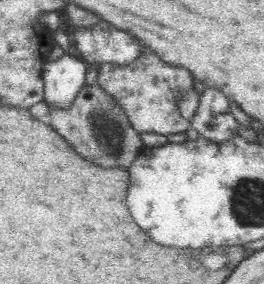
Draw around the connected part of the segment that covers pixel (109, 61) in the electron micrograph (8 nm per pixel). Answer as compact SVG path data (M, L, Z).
M106 21L87 31L76 30L75 40L79 58L89 67L127 67L139 61L144 54L140 41Z

